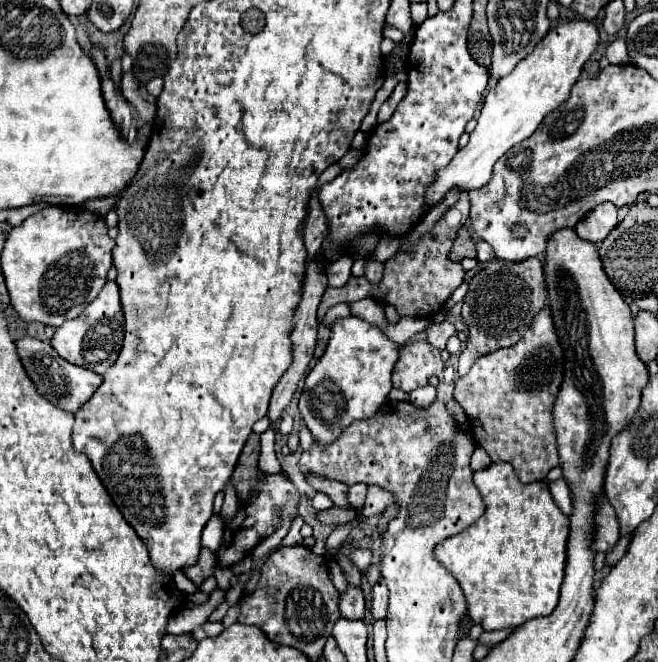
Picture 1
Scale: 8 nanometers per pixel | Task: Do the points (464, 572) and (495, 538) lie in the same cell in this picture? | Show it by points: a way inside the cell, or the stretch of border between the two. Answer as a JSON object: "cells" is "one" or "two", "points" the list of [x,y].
{"cells":"one","points":[[463,565],[481,550]]}

